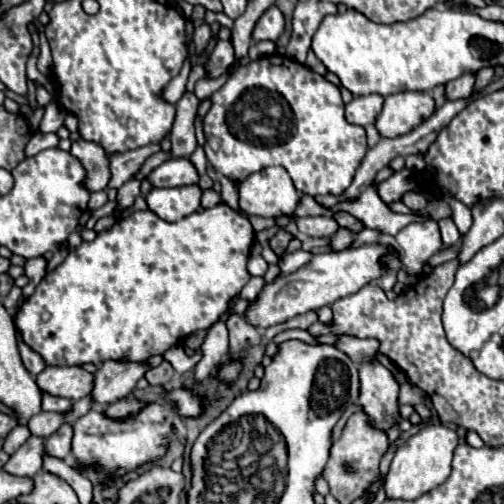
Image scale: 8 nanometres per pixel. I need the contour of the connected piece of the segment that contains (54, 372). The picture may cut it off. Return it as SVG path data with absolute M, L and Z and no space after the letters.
M46 366L38 376L36 384L50 396L68 400L80 400L92 390L94 376L80 366Z

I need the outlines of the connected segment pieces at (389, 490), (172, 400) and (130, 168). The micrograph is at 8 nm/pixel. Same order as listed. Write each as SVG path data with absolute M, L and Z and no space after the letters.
M426 426L408 438L404 446L398 448L390 470L384 480L386 498L392 500L416 500L432 488L440 486L450 476L450 464L454 448L458 446L458 436L448 426Z
M172 390L166 396L170 406L150 404L140 410L140 414L130 416L126 422L116 422L106 418L102 412L88 412L86 416L78 418L76 424L72 425L72 454L80 464L92 464L100 462L98 466L102 470L100 480L110 478L110 470L116 474L124 474L128 470L138 468L144 462L156 460L166 452L166 446L170 442L172 424L174 424L174 412L178 416L198 416L200 414L200 400L192 396L190 390Z
M148 144L136 150L128 150L124 154L112 154L110 156L110 182L108 188L120 188L124 182L128 182L144 164L144 160L160 150L160 144Z

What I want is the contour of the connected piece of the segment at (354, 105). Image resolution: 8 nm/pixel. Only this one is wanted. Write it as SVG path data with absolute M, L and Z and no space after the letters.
M368 94L368 96L354 96L350 104L346 104L346 120L350 124L368 126L376 120L376 116L382 110L384 98L380 94Z

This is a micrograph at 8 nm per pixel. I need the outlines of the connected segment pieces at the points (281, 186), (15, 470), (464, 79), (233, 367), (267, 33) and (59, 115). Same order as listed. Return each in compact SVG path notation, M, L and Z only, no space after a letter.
M280 166L264 168L250 174L238 184L240 208L248 216L280 218L292 214L298 206L298 190L292 184L288 172Z
M30 436L8 458L8 464L4 464L2 470L14 476L34 476L42 468L42 450L44 450L44 438Z
M464 74L452 82L446 84L446 100L460 100L468 98L472 94L474 86L474 74Z
M228 362L222 370L220 370L220 380L224 380L224 382L232 382L232 380L236 380L236 376L238 376L238 372L240 372L240 362Z
M272 6L272 8L268 8L268 10L260 16L260 20L256 22L256 28L254 28L252 38L254 38L256 42L260 42L260 40L272 40L272 42L276 42L282 32L284 32L282 12L280 12L276 6Z
M50 102L50 104L44 108L44 118L42 118L40 126L38 126L38 132L42 132L42 134L56 132L56 130L62 126L64 118L66 118L66 112L64 112L56 102Z

